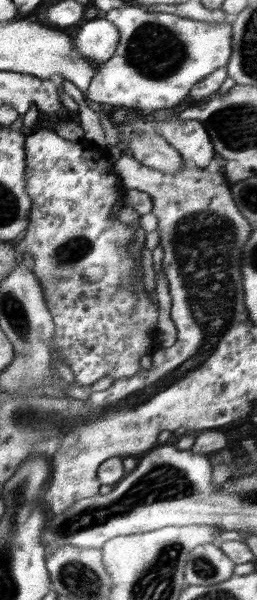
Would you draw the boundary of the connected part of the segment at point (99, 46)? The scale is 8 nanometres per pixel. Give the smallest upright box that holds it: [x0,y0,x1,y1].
[74,16,120,66]

